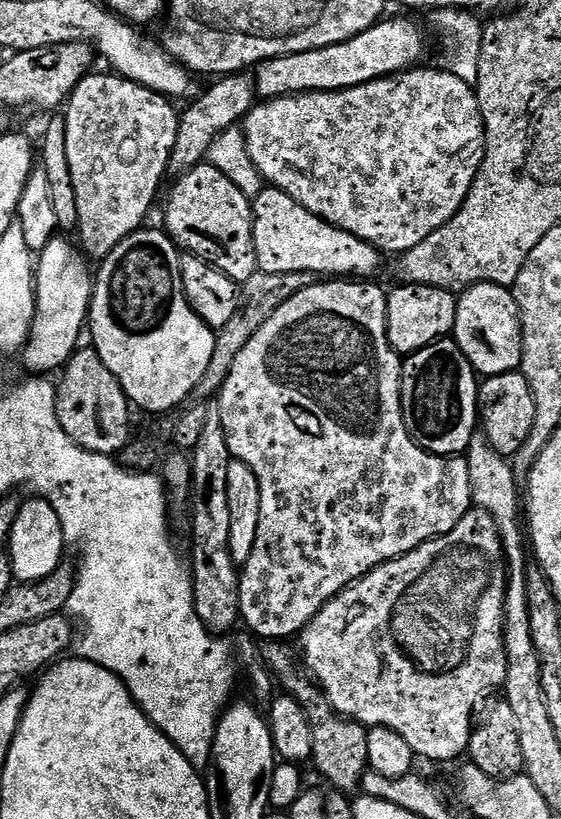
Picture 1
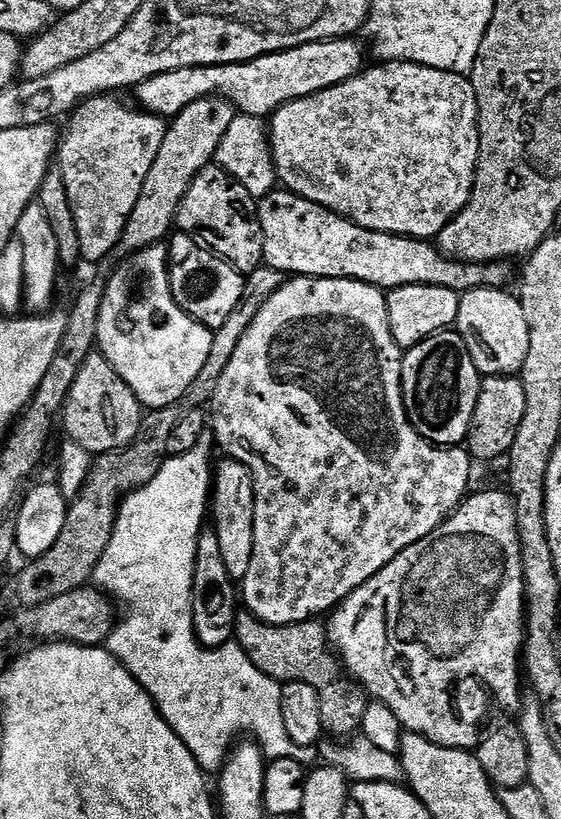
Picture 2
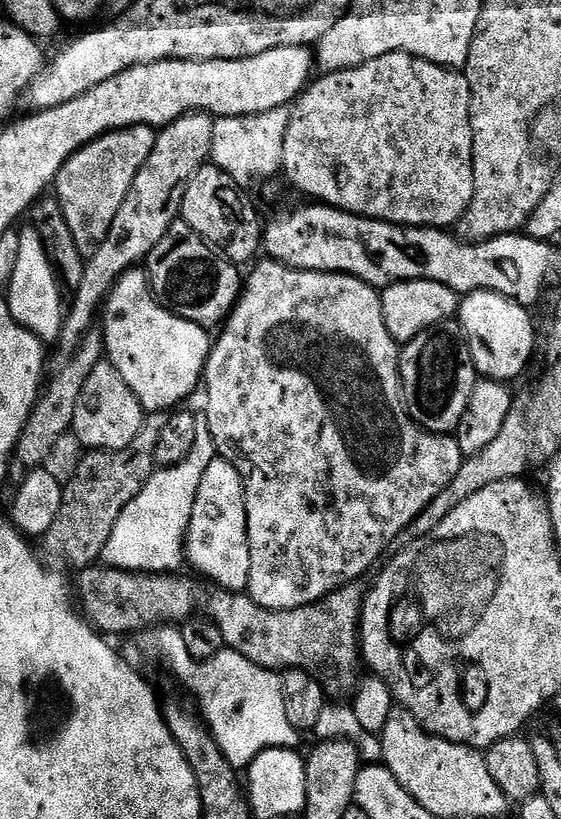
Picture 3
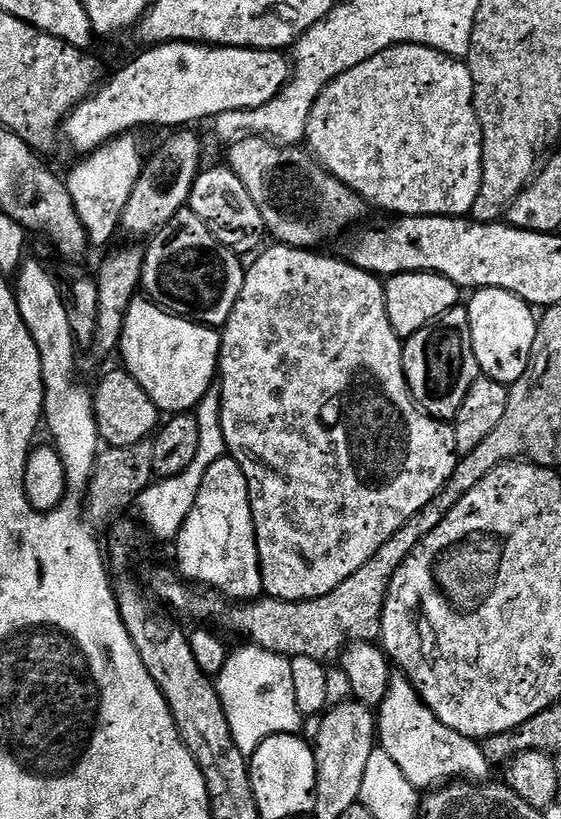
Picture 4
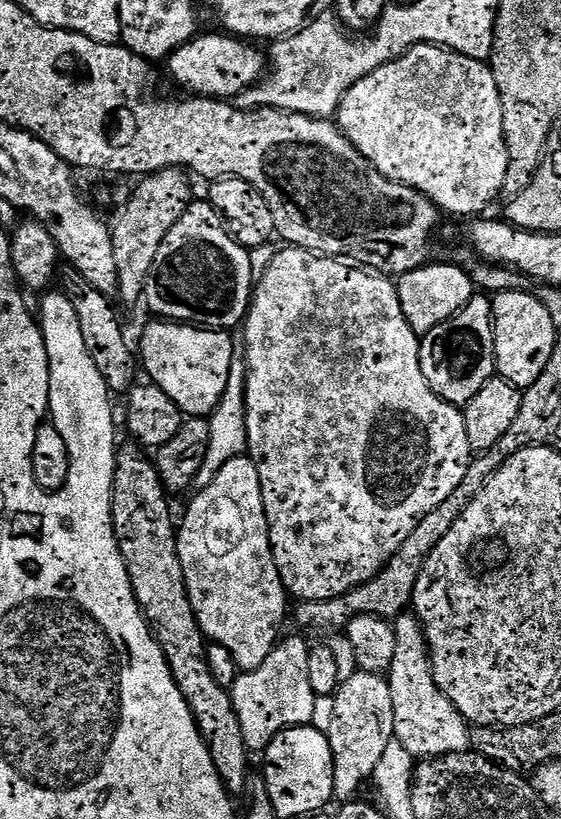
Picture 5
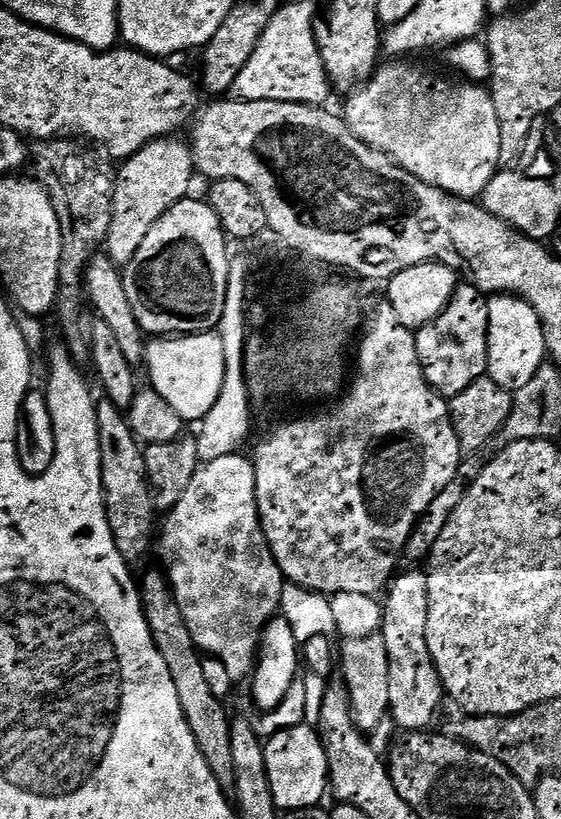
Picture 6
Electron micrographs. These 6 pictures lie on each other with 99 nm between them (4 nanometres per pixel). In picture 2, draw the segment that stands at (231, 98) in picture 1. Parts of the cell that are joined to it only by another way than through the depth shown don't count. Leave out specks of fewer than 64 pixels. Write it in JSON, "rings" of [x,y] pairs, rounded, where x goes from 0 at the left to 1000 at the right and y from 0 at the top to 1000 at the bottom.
{"rings":[[[369,117],[353,125],[339,125],[332,134],[305,143],[296,168],[289,168],[289,183],[253,222],[253,237],[221,277],[221,284],[210,299],[216,309],[244,308],[266,303],[269,298],[287,297],[308,282],[314,258],[321,254],[332,232],[362,205],[380,199],[396,164],[403,164],[410,149],[424,140],[417,128],[398,117]]]}

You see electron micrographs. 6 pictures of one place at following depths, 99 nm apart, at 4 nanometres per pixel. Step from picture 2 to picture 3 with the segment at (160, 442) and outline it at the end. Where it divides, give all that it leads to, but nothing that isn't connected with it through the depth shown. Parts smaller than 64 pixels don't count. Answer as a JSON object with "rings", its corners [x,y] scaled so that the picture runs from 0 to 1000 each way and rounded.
{"rings":[[[289,501],[266,504],[244,535],[214,552],[157,549],[148,553],[152,557],[132,574],[150,581],[150,586],[119,587],[109,625],[96,634],[93,645],[75,656],[77,678],[87,690],[107,696],[148,696],[164,692],[184,680],[189,662],[200,656],[203,642],[214,637],[225,618],[251,602],[257,591],[278,574],[282,535],[294,524],[299,509]]]}

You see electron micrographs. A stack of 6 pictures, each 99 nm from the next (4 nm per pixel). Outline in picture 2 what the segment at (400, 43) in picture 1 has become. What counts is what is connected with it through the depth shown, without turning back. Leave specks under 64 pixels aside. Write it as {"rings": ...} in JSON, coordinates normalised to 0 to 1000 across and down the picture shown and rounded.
{"rings":[[[627,46],[572,49],[569,54],[535,54],[512,63],[462,68],[437,78],[383,78],[291,88],[242,104],[241,126],[255,136],[305,144],[332,134],[339,125],[353,125],[369,117],[398,117],[417,128],[422,138],[478,144],[504,127],[537,122],[588,105],[615,103],[624,94],[638,92],[651,82],[649,63],[631,50]]]}

